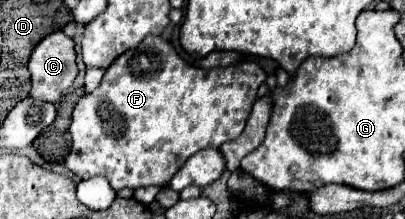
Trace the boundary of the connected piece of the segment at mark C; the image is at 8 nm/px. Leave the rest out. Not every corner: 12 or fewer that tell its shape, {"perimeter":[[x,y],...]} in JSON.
{"perimeter":[[62,30],[34,48],[30,96],[56,104],[78,74]]}

